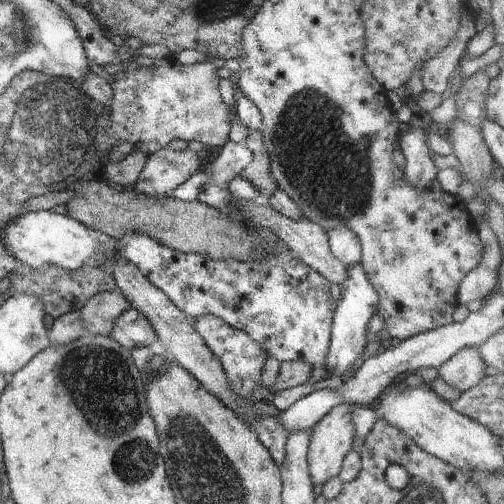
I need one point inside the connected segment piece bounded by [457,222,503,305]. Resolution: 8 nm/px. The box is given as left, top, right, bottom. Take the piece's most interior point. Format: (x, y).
(478, 284)

